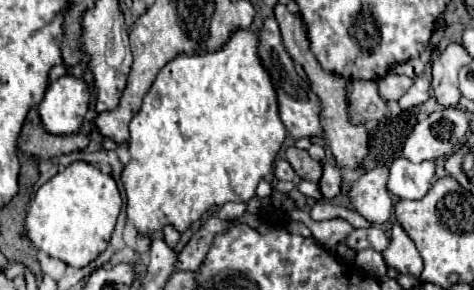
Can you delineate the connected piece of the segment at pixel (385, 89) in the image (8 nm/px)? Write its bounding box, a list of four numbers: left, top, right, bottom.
[379,74,413,102]

